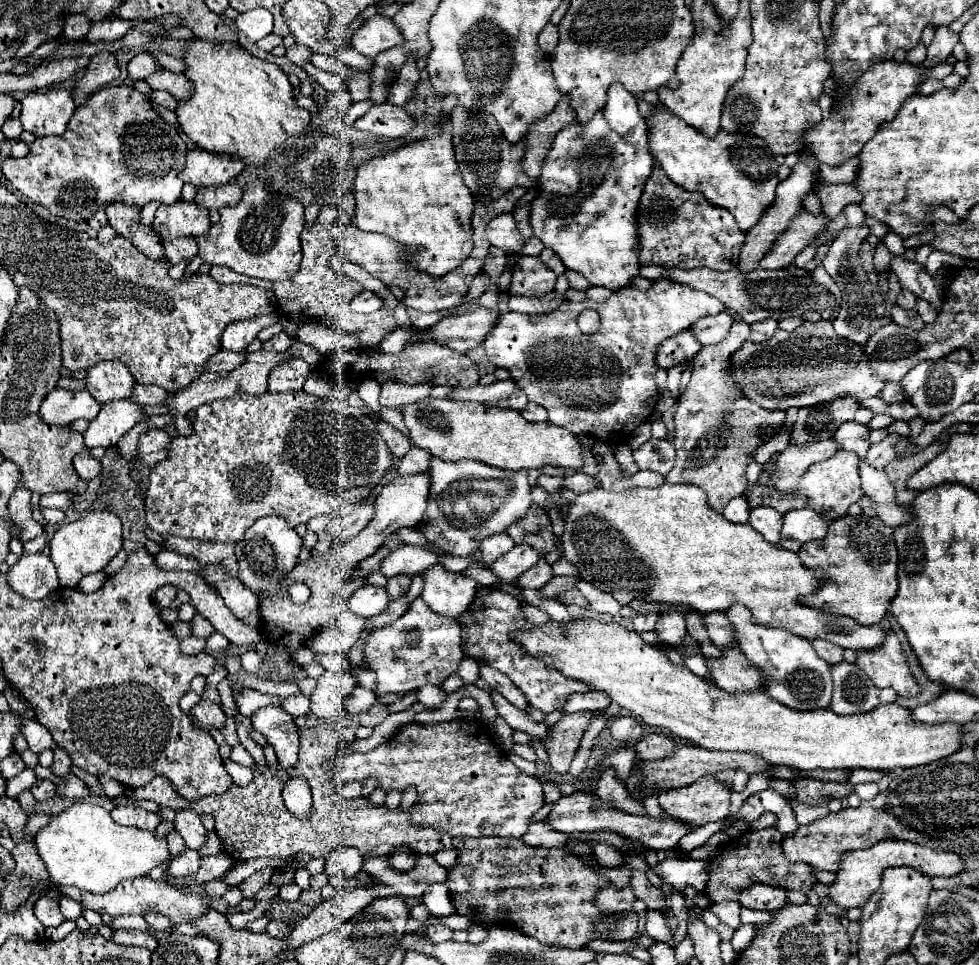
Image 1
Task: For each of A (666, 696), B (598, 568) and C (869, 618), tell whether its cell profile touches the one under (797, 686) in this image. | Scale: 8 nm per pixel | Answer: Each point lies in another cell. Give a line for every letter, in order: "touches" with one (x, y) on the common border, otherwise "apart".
A: touches (790, 706)
B: touches (766, 625)
C: apart

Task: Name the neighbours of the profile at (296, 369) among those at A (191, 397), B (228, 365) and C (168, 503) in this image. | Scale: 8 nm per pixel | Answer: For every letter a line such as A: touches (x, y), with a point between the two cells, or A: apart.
A: touches (271, 370)
B: apart
C: touches (283, 391)

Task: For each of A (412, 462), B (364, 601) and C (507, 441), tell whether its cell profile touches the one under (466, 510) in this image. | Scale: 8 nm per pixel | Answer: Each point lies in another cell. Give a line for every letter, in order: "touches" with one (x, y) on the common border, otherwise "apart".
A: touches (429, 463)
B: apart
C: touches (479, 462)

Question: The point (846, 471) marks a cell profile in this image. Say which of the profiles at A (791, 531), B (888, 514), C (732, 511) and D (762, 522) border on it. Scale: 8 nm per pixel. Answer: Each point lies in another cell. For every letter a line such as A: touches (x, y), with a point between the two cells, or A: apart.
A: touches (809, 508)
B: touches (859, 476)
C: touches (747, 501)
D: touches (768, 507)

